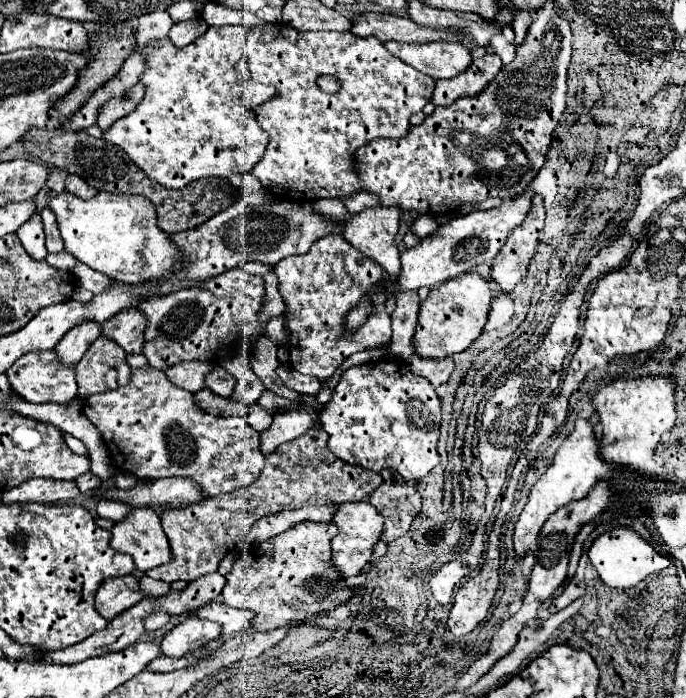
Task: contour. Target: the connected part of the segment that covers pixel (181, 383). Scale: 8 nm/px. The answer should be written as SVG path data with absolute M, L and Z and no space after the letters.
M185 361L183 365L177 365L175 369L167 369L165 375L169 381L189 393L195 393L203 389L203 377L211 365L209 363L199 363L199 361Z

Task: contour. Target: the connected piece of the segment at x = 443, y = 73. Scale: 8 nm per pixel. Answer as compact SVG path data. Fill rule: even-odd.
M390 41L385 43L385 47L397 59L433 79L451 79L463 73L473 61L469 49L451 43L411 45L411 43Z

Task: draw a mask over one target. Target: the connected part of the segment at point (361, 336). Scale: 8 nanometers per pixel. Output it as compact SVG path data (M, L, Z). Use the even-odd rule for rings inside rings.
M341 233L319 239L319 243L315 243L305 255L295 255L279 261L275 265L275 273L279 277L281 295L287 303L287 351L289 365L295 371L311 375L319 379L321 385L325 385L349 355L389 345L391 313L387 309L383 269L373 259L365 257L353 245L349 245ZM365 297L371 301L373 313L359 329L347 333L347 329L343 329L345 317Z

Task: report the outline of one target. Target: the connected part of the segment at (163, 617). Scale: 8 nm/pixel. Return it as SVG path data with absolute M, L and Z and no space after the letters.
M149 613L143 623L145 623L145 629L147 631L153 631L153 629L163 627L167 621L169 621L169 615L167 613Z

